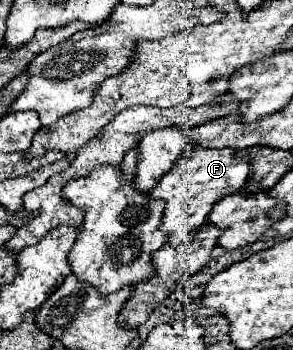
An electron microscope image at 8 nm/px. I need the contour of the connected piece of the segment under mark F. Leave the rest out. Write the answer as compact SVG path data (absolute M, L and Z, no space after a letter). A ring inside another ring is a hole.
M196 146L190 154L190 162L174 162L174 166L160 178L160 182L148 192L152 198L166 200L162 230L170 234L170 244L190 242L194 232L206 222L214 202L230 192L244 188L250 174L250 158L238 156L232 148L202 148Z

